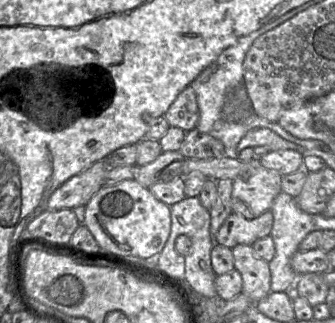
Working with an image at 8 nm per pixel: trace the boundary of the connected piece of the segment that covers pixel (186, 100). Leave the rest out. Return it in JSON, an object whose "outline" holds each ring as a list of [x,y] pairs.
{"outline":[[[187,86],[178,94],[164,117],[170,126],[179,127],[185,132],[196,128],[199,120],[199,106],[192,86]]]}

